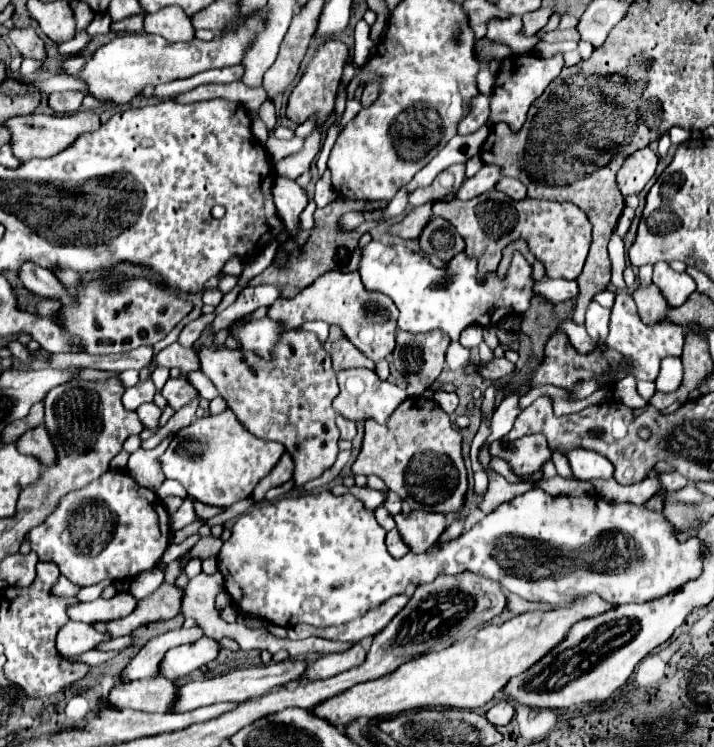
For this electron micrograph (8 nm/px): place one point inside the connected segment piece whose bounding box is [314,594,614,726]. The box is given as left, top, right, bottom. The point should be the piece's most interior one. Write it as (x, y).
(468, 674)

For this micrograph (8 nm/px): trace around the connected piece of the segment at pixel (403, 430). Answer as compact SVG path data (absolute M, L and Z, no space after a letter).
M416 398L396 408L386 424L376 424L374 418L364 422L366 434L362 450L352 464L352 474L374 474L384 480L386 488L398 494L412 510L434 510L450 514L462 508L468 490L466 468L460 452L460 430L450 422L450 416L434 402L416 404Z

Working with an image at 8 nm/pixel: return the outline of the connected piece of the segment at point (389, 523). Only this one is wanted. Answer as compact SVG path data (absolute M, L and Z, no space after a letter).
M380 506L378 510L376 510L376 520L378 520L378 524L384 528L384 530L392 530L396 524L394 524L394 518L386 512L386 508L384 506Z

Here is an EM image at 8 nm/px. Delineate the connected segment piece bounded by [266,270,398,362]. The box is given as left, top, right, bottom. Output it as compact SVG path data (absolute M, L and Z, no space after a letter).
M330 270L322 274L322 278L318 278L314 284L306 286L298 296L278 298L278 302L268 308L266 316L282 324L286 330L300 328L300 324L308 320L322 320L330 326L340 326L344 336L374 362L388 358L396 346L398 308L388 296L380 292L366 292L358 272L342 274L338 270Z

